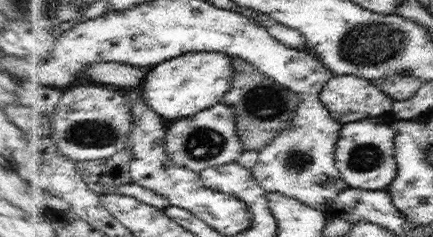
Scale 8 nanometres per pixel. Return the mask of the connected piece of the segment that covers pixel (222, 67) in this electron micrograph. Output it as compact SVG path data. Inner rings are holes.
M196 51L157 65L142 88L150 107L168 122L174 122L217 106L233 89L235 75L232 55L221 51Z

